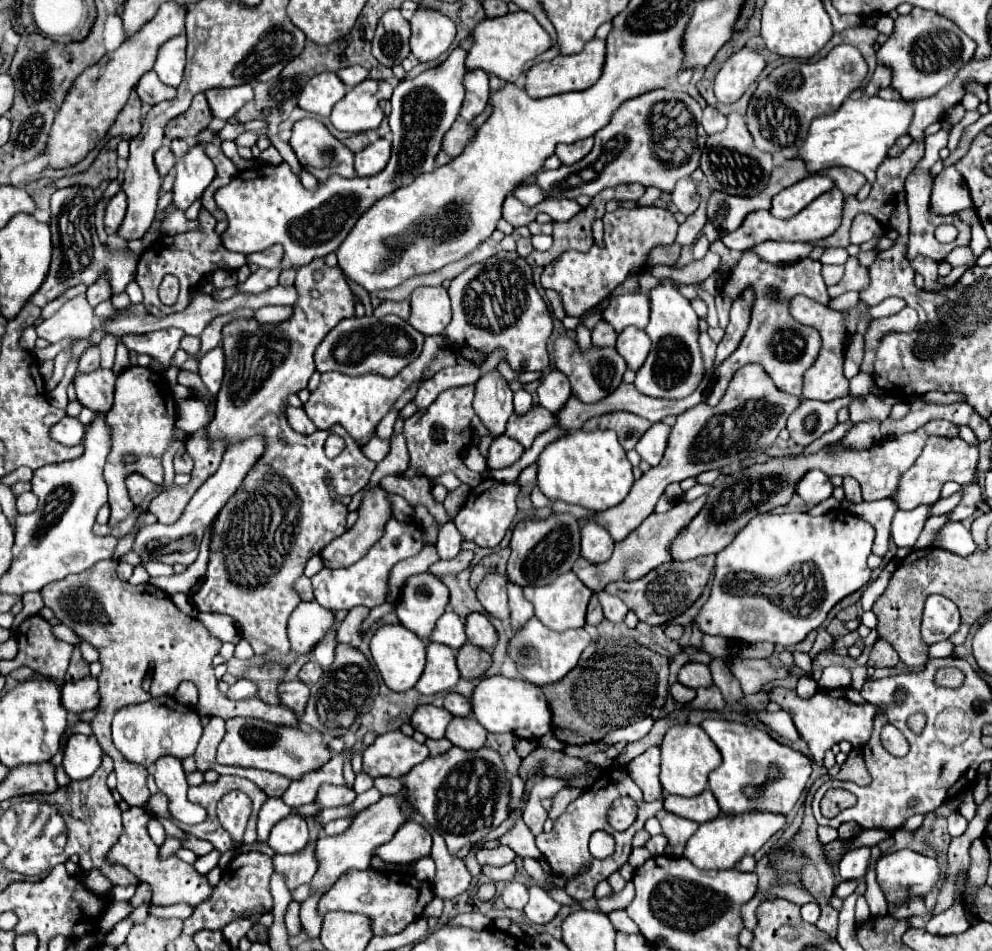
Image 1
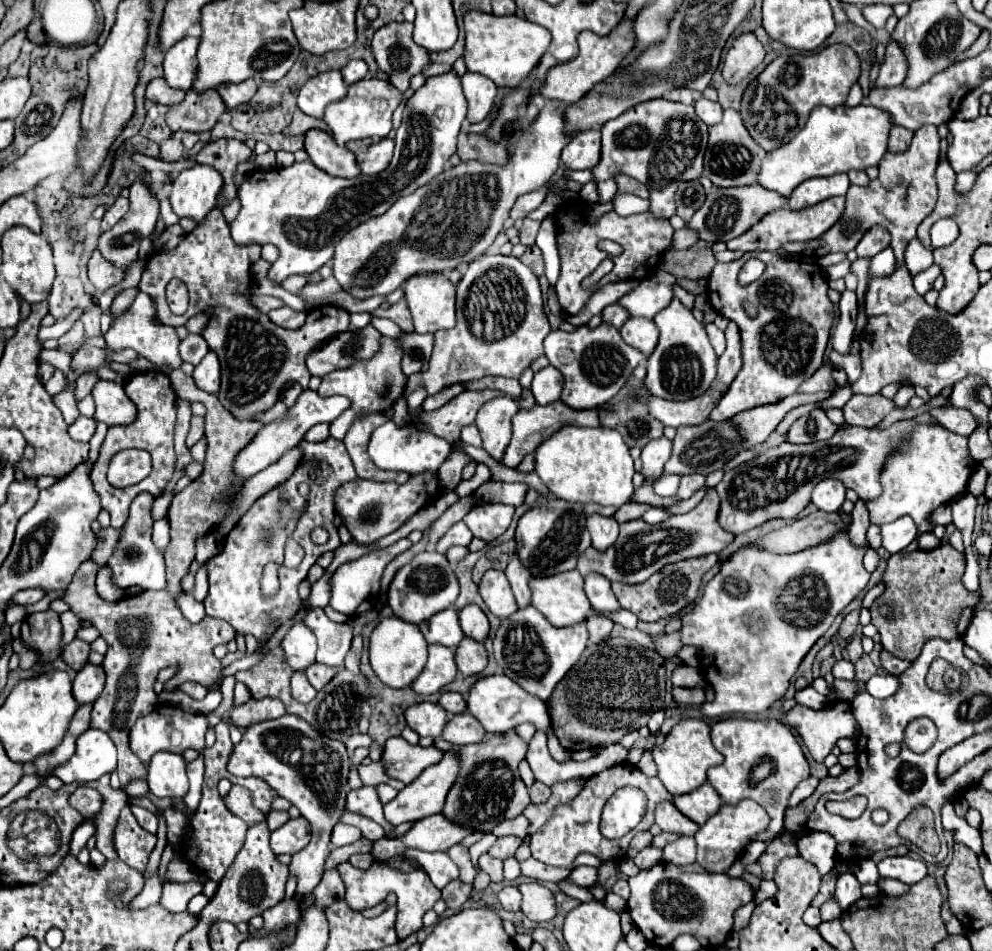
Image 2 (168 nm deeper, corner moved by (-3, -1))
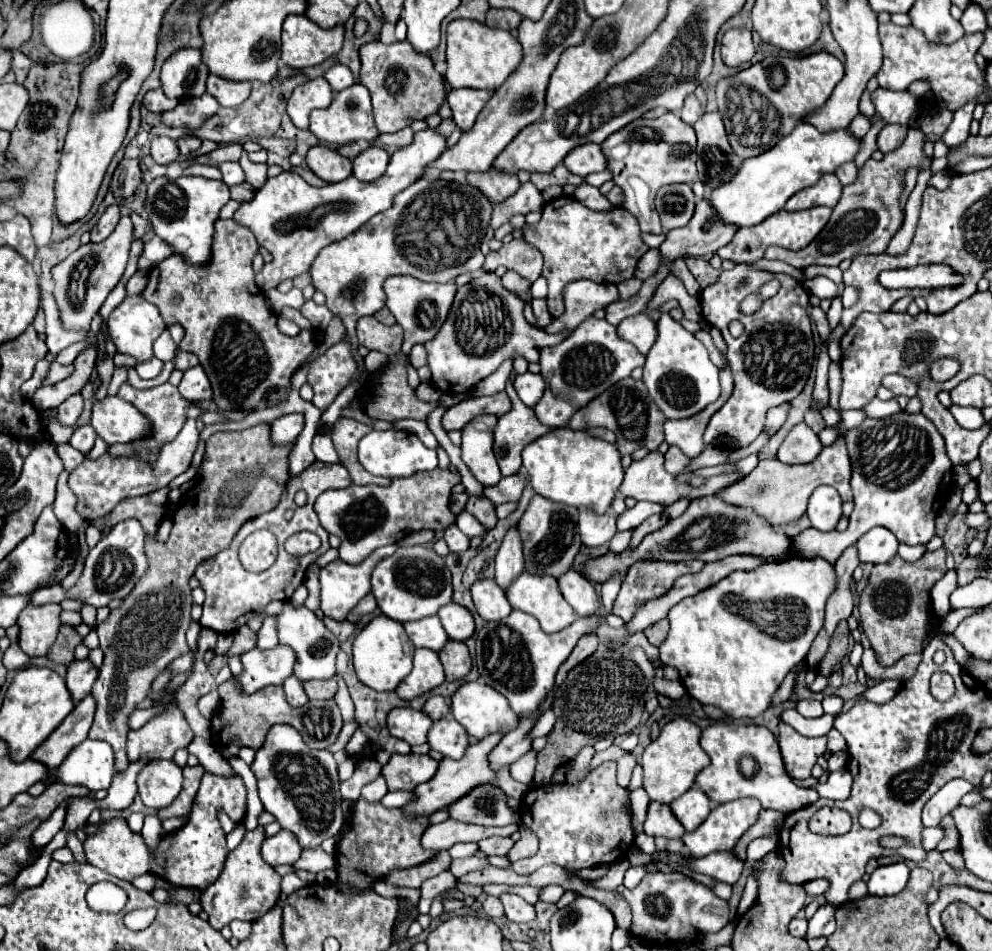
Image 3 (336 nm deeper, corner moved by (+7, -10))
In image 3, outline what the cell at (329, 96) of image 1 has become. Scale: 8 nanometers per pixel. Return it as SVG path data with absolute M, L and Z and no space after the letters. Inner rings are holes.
M325 77L311 79L303 85L299 85L293 95L287 101L287 115L299 129L309 127L309 113L313 109L323 109L329 107L333 101L333 89L327 83Z

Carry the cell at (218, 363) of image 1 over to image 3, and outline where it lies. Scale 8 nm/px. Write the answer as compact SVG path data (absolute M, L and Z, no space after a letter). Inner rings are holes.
M201 365L185 371L185 375L179 383L179 393L181 393L181 397L185 397L191 403L211 401L211 385L209 385L209 379Z

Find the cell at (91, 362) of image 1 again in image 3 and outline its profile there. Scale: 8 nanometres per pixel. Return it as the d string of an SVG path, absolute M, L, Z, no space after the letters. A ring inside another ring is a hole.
M75 393L71 395L67 401L63 401L59 407L59 421L63 425L75 425L75 421L79 419L81 411L83 411L83 395L81 393Z

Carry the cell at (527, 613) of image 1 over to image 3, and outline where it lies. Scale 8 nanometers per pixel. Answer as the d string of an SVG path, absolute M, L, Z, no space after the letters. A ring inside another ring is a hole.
M511 527L495 555L495 581L507 591L509 585L523 573L523 551L517 527Z

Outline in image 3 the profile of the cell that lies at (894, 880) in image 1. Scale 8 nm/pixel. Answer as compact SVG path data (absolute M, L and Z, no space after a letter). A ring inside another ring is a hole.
M905 863L877 867L869 879L869 895L897 895L909 881L909 867Z

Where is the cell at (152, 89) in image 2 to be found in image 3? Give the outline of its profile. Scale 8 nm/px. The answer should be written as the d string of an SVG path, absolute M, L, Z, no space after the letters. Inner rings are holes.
M153 89L153 91L149 91L149 93L143 97L143 107L147 107L147 109L153 111L153 113L171 111L171 109L175 109L177 103L179 103L177 99L165 97L165 93L163 93L161 89Z

